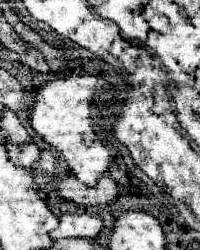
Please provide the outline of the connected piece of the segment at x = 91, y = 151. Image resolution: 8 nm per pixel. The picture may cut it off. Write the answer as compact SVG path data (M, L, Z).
M78 75L78 77L64 77L64 79L48 81L36 89L32 113L28 117L34 131L50 147L54 147L60 153L70 173L84 185L96 185L110 165L110 149L102 145L100 137L94 131L90 131L92 97L98 93L108 93L108 91L112 91L112 87L92 75Z

